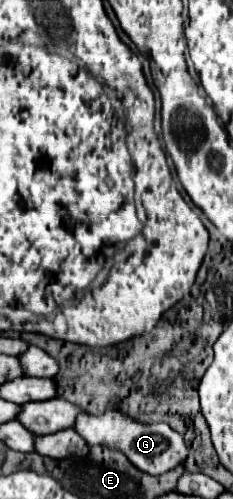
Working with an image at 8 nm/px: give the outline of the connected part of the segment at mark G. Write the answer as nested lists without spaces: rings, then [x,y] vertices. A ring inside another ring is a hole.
[[[112,400],[106,404],[104,412],[100,416],[90,414],[90,412],[80,412],[74,422],[74,430],[86,440],[88,446],[104,446],[104,448],[114,448],[124,452],[124,456],[142,472],[148,472],[152,476],[164,474],[184,462],[188,450],[180,434],[176,434],[168,424],[158,422],[158,424],[144,424],[132,416],[128,416],[120,408],[120,400]]]

